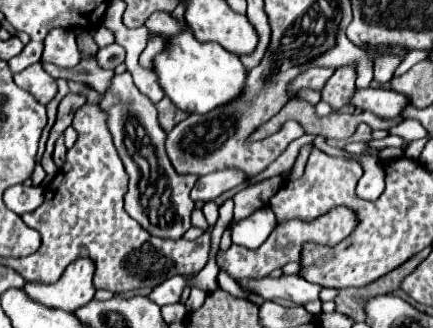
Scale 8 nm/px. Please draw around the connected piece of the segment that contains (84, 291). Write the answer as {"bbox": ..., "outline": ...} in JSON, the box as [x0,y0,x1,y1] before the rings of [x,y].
{"bbox":[23,259,95,311],"outline":[[[75,259],[59,281],[55,283],[27,283],[23,289],[27,295],[47,303],[47,307],[57,307],[63,311],[75,311],[87,305],[95,297],[93,285],[95,263],[91,259]]]}

